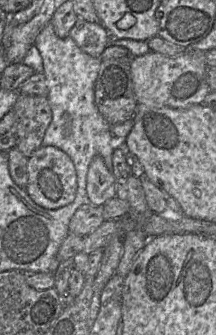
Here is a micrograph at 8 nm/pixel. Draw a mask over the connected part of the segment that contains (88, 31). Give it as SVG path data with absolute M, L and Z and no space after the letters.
M78 18L71 28L69 36L78 47L92 57L101 57L109 46L111 36L101 23L94 23Z

